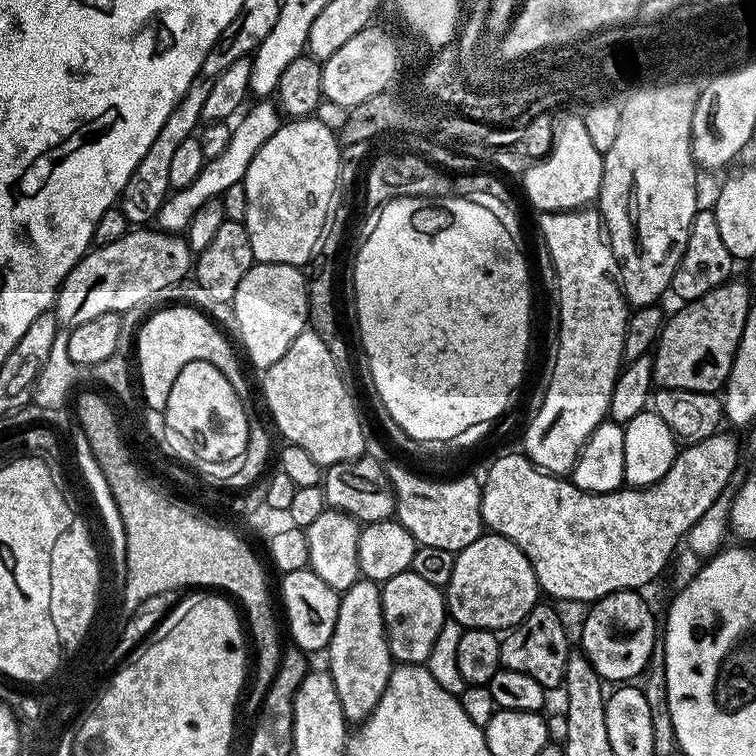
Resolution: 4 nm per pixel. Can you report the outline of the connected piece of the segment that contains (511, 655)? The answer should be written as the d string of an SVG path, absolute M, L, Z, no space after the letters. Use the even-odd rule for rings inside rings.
M548 602L535 604L521 624L503 633L500 641L500 662L503 667L518 670L518 674L530 674L534 682L548 689L563 685L570 645L568 632L564 629L559 614L551 608L551 603L544 603Z

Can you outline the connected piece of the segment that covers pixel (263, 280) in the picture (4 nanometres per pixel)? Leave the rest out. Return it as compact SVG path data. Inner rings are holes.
M253 263L250 270L246 270L246 278L238 282L238 294L234 294L230 305L232 316L236 319L236 328L240 331L240 340L248 351L248 360L259 370L267 370L290 350L290 342L298 338L300 332L305 331L308 324L308 280L299 267L294 264L258 264Z

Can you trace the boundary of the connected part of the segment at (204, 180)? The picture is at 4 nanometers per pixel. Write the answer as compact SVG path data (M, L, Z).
M260 98L255 103L256 105L252 109L249 107L232 124L230 142L226 145L226 150L222 150L222 154L218 154L218 158L205 160L204 168L198 174L198 178L194 178L194 182L190 182L190 186L175 189L164 201L164 205L158 210L154 221L155 227L159 231L183 233L190 226L190 218L194 218L194 214L198 214L200 206L223 196L226 190L230 190L230 186L244 183L244 175L246 170L250 170L250 162L254 162L254 154L258 154L258 150L262 150L262 146L266 146L266 142L270 142L270 138L274 138L274 134L282 123L282 113L271 99Z

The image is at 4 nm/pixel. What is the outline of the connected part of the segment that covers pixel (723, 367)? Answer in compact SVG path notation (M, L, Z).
M732 278L728 283L710 290L710 294L702 294L702 298L687 301L673 316L671 313L654 349L652 375L655 383L661 388L719 393L728 381L739 339L742 338L743 327L746 325L748 308L753 301L754 296L748 293L747 286L739 284L736 278Z

